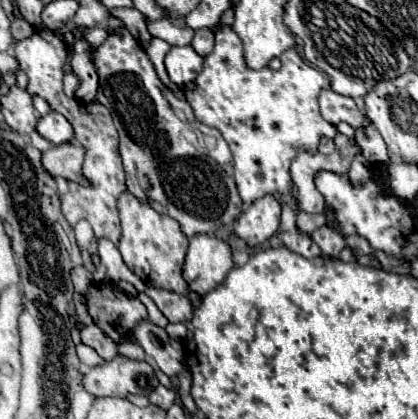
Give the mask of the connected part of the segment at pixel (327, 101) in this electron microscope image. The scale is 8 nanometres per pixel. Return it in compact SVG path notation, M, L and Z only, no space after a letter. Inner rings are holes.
M324 89L320 93L320 113L334 127L342 121L352 125L354 129L370 125L370 121L358 109L358 105L354 103L352 97L344 97L340 93L334 93L332 89Z

